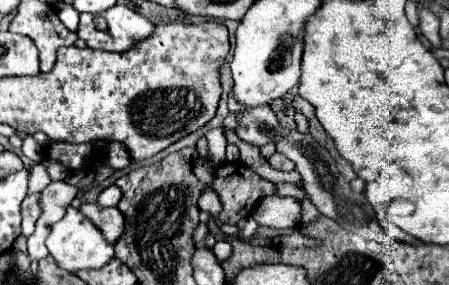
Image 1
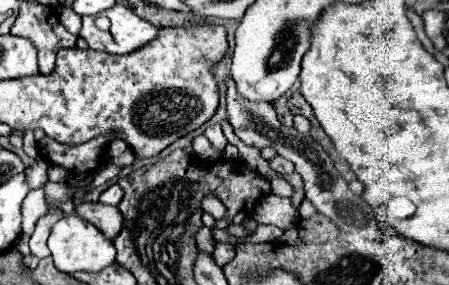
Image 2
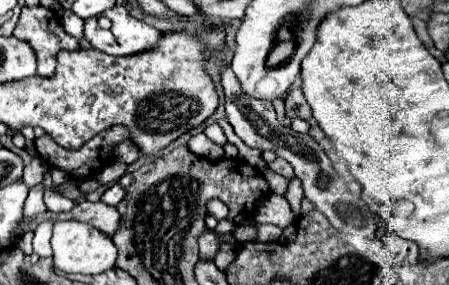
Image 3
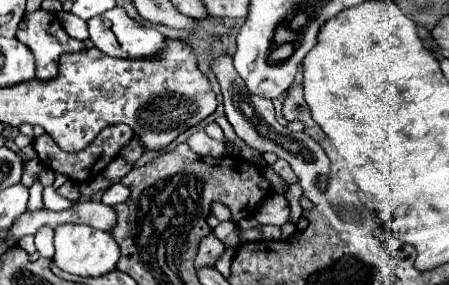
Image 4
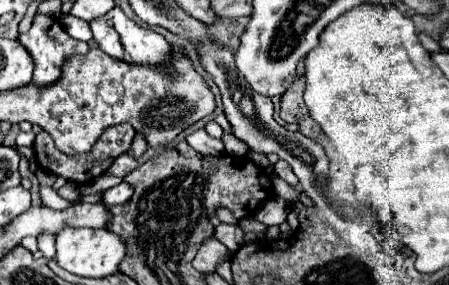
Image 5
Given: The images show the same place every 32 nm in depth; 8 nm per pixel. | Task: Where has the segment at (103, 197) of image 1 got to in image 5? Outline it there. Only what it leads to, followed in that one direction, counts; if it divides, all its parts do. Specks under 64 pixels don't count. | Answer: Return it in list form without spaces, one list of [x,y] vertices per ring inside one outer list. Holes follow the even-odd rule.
[[[120,182],[118,186],[104,192],[104,204],[124,204],[132,198],[134,188],[128,182]]]

